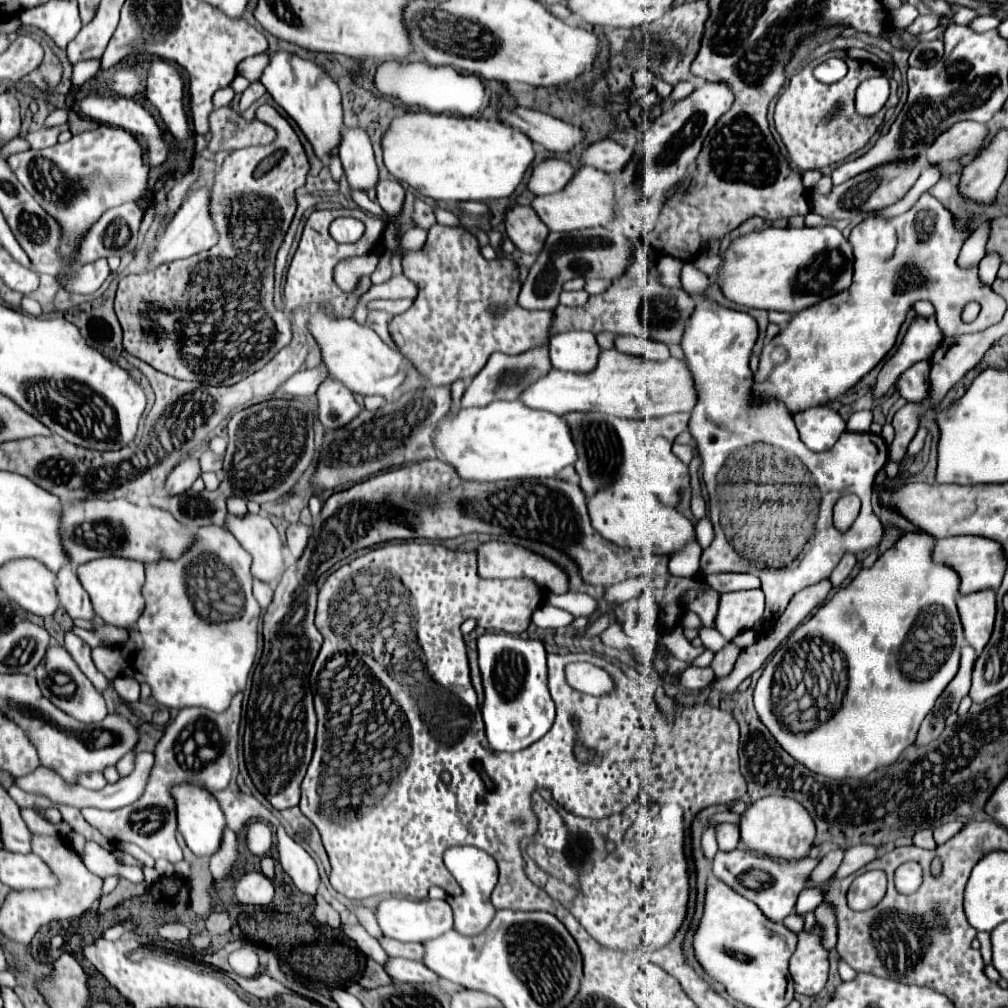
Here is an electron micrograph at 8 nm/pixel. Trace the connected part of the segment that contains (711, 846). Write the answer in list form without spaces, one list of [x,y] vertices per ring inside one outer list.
[[[710,823],[708,829],[702,835],[702,853],[704,853],[706,859],[712,859],[718,851],[718,845],[716,845],[716,839],[714,839],[714,827],[716,827],[716,823]]]

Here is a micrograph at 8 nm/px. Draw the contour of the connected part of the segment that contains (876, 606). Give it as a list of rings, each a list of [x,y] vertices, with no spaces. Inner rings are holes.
[[[906,533],[900,537],[896,545],[880,555],[872,567],[862,569],[848,587],[838,589],[830,601],[826,601],[808,621],[798,626],[788,637],[786,645],[782,645],[764,667],[754,689],[754,705],[758,717],[780,743],[780,747],[810,771],[834,779],[846,779],[866,777],[866,773],[872,773],[878,767],[892,765],[900,753],[914,743],[922,719],[930,713],[940,693],[958,673],[960,649],[964,645],[962,623],[956,609],[960,583],[958,575],[950,567],[938,565],[930,559],[934,543],[936,539],[926,533]],[[814,637],[824,639],[824,642],[844,653],[848,685],[840,708],[834,711],[828,721],[820,723],[813,731],[792,733],[781,725],[773,712],[771,690],[774,672],[788,649]]]

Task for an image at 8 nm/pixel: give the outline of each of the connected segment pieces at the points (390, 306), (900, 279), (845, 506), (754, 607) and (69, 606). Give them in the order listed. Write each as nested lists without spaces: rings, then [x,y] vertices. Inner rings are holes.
[[[374,299],[374,301],[370,301],[366,307],[368,307],[368,311],[378,309],[378,311],[386,311],[386,313],[390,313],[390,315],[394,317],[394,315],[404,313],[410,305],[412,305],[412,299],[396,299],[396,301],[382,301],[382,299]]]
[[[922,193],[914,207],[896,219],[882,221],[878,217],[870,217],[858,223],[848,237],[854,251],[854,279],[850,289],[844,289],[842,293],[836,293],[834,297],[828,297],[826,301],[820,301],[818,305],[796,313],[784,327],[784,331],[780,331],[770,343],[764,345],[764,357],[760,355],[760,367],[754,375],[754,391],[786,403],[790,413],[840,397],[846,389],[850,389],[866,373],[870,373],[894,347],[906,313],[914,307],[916,301],[922,299],[934,305],[936,321],[946,337],[982,331],[998,323],[1002,319],[1002,313],[1006,311],[1004,297],[994,293],[990,285],[984,285],[980,281],[978,265],[962,269],[956,263],[958,253],[970,233],[970,225],[956,227],[956,217],[930,193]],[[968,301],[978,301],[982,305],[980,315],[972,323],[964,323],[960,319],[960,311]]]
[[[844,495],[836,507],[834,507],[834,527],[840,533],[846,533],[850,529],[850,525],[854,523],[854,519],[858,517],[860,511],[860,501],[854,495]]]
[[[762,589],[734,591],[720,595],[720,609],[714,621],[716,631],[732,641],[738,633],[752,629],[754,623],[764,613],[764,593]]]
[[[64,565],[56,573],[56,589],[58,589],[58,597],[60,597],[62,607],[68,611],[68,615],[72,619],[88,619],[90,621],[94,617],[90,597],[84,591],[84,587],[80,585],[72,565]]]

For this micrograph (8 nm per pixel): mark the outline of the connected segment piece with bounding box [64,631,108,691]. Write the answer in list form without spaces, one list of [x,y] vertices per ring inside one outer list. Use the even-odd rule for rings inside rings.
[[[66,631],[66,637],[64,637],[64,647],[66,651],[74,657],[74,661],[78,663],[78,667],[82,669],[82,673],[96,685],[98,691],[104,691],[108,687],[108,681],[106,677],[94,667],[94,661],[90,657],[90,645],[84,643],[80,637],[76,637],[72,631]]]

